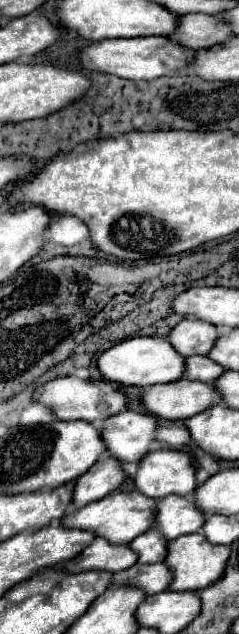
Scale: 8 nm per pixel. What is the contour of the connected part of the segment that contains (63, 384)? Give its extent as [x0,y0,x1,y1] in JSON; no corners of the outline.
[36,376,126,422]

